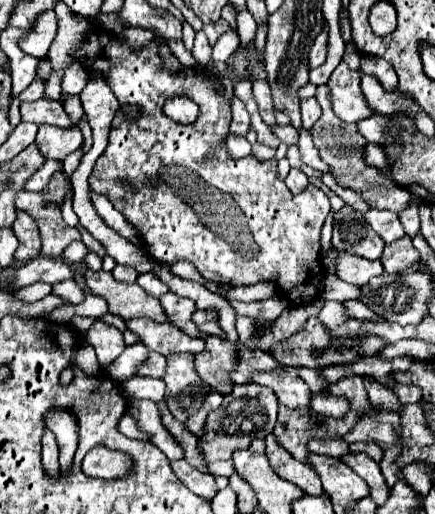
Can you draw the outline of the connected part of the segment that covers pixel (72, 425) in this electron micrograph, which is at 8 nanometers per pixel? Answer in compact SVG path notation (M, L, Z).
M56 408L46 414L46 426L48 426L48 430L54 432L54 436L58 440L62 474L70 474L72 472L70 466L74 462L74 452L76 452L78 445L77 424L70 412Z

